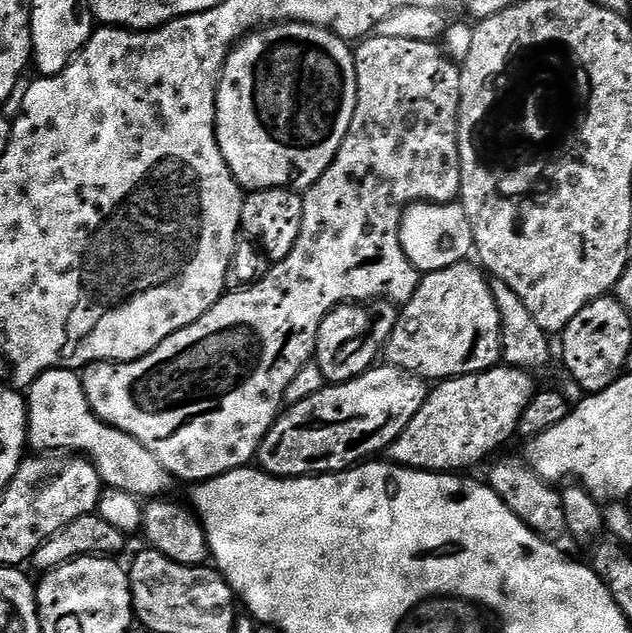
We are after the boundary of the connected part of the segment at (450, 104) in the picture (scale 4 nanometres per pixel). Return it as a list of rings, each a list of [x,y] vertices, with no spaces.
[[[372,34],[362,40],[354,48],[355,68],[357,69],[357,109],[353,109],[353,125],[349,125],[349,133],[345,133],[345,141],[341,141],[341,149],[337,157],[321,173],[321,177],[308,187],[303,195],[303,220],[301,221],[301,237],[297,237],[297,245],[293,245],[293,253],[289,257],[278,260],[260,283],[252,287],[245,287],[241,291],[227,291],[205,314],[193,325],[165,337],[157,349],[153,349],[145,357],[134,359],[128,363],[91,363],[82,368],[81,378],[85,397],[93,409],[93,413],[110,427],[129,433],[176,480],[184,479],[187,485],[203,482],[218,475],[235,471],[239,467],[248,466],[258,456],[259,446],[269,429],[275,424],[284,410],[285,389],[293,382],[293,377],[301,373],[306,363],[312,362],[317,341],[317,329],[321,329],[321,321],[334,307],[342,303],[365,303],[368,301],[386,301],[402,305],[411,300],[413,293],[417,293],[417,285],[421,273],[409,261],[405,249],[401,245],[399,223],[403,213],[412,203],[453,203],[459,198],[461,189],[461,169],[459,168],[459,106],[461,105],[461,73],[460,64],[446,54],[438,42],[404,41],[397,37],[381,37]]]

